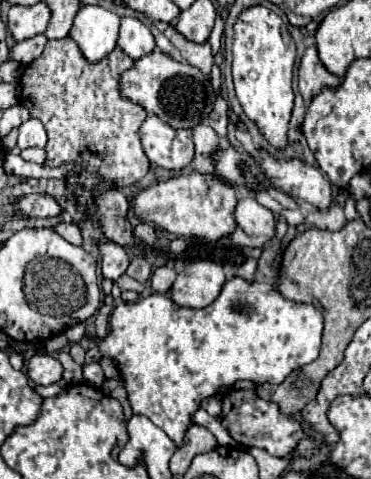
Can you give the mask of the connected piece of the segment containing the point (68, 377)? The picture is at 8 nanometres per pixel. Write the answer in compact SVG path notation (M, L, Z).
M59 351L59 353L57 353L57 359L59 359L61 365L63 365L63 381L65 381L67 385L79 383L79 381L81 381L83 367L81 367L79 363L75 363L73 357L71 357L69 353L65 353L65 351Z

